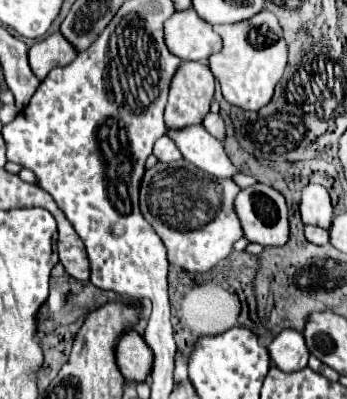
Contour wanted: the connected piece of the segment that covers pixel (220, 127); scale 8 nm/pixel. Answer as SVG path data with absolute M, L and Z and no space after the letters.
M213 112L207 114L207 118L203 120L203 126L207 128L209 134L213 134L221 142L227 138L227 126L225 126L225 122L223 122L223 118L219 114L213 114Z

